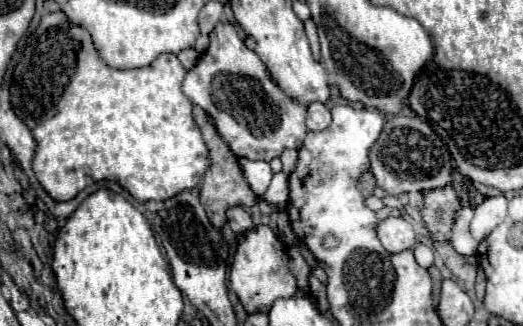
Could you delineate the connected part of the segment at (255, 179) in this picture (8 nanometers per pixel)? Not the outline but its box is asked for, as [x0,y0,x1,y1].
[238,157,270,197]

